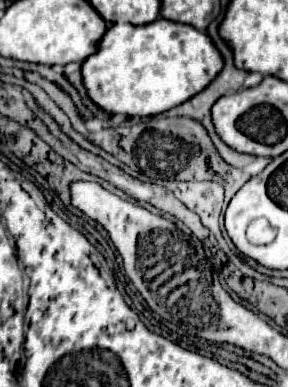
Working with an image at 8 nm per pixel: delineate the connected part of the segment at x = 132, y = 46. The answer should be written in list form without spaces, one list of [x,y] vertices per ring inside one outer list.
[[[159,18],[155,22],[133,26],[115,22],[103,34],[99,48],[83,66],[83,84],[89,98],[109,114],[155,116],[179,106],[193,94],[199,94],[221,70],[221,54],[205,32],[179,22]]]

